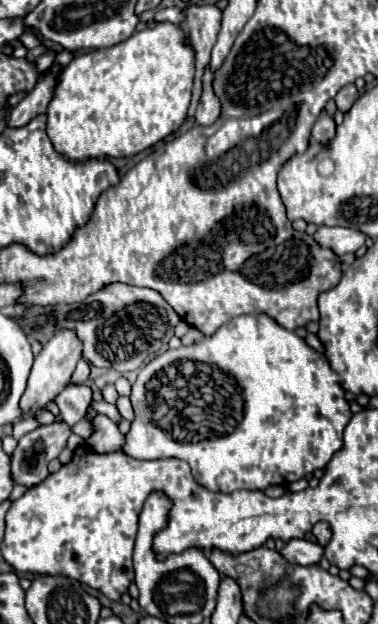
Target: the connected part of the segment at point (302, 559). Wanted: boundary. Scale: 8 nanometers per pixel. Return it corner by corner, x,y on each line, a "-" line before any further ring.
289,540
279,554
289,562
289,564
299,564
299,566
311,566
319,564
323,556
323,546
313,544
309,540

